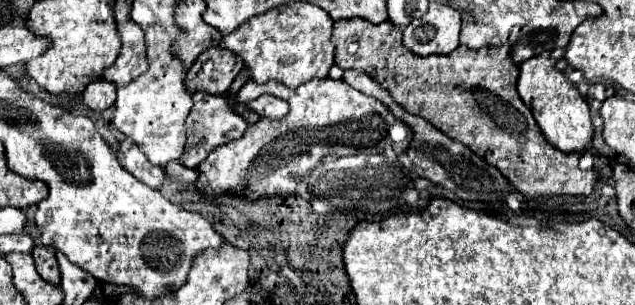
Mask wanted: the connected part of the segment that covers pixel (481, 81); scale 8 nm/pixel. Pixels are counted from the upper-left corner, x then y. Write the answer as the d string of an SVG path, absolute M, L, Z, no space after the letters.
M340 19L334 23L332 43L336 45L334 63L340 69L360 69L366 75L374 77L398 105L402 105L408 113L418 115L446 133L450 139L464 143L478 157L494 165L514 187L526 197L544 197L544 195L592 195L596 183L600 181L600 173L596 169L582 171L578 161L582 153L562 153L554 145L548 145L546 137L540 133L540 127L532 115L532 111L524 105L516 91L518 65L510 61L510 45L502 47L482 47L480 51L466 49L460 45L456 51L448 55L430 55L420 57L410 53L402 45L402 33L394 23L370 23L366 19Z

